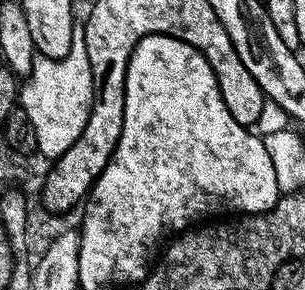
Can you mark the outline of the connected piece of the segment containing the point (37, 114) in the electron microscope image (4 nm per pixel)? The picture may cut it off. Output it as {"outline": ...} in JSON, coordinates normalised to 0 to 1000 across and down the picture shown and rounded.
{"outline":[[[239,93],[230,186],[216,186],[216,200],[167,207],[128,186],[108,193],[105,234],[75,279],[59,359],[85,379],[98,400],[98,424],[111,434],[121,479],[118,524],[144,534],[157,559],[180,559],[203,531],[216,531],[216,517],[230,517],[230,503],[243,503],[243,490],[256,490],[256,462],[269,462],[269,434],[282,434],[302,362],[302,245],[295,200],[282,200],[272,93]]]}

